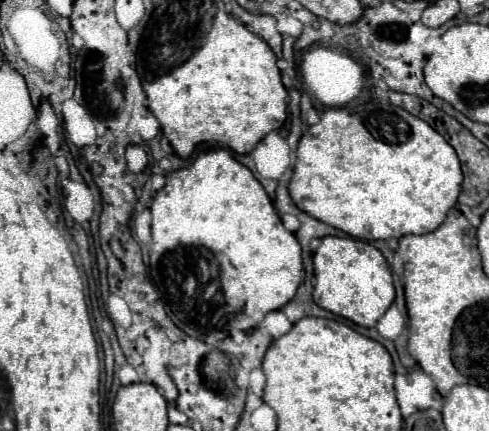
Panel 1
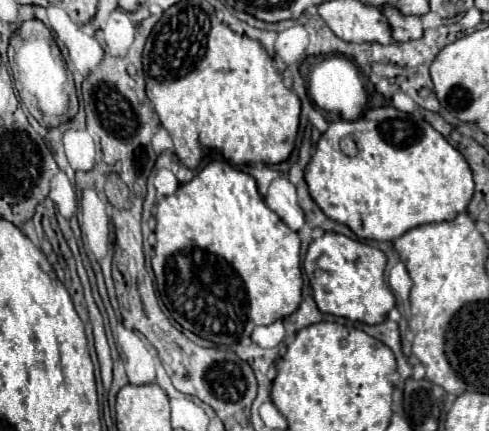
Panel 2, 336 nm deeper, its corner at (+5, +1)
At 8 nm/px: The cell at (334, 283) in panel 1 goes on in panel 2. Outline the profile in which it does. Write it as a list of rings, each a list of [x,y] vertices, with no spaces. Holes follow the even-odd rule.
[[[325,233],[315,239],[303,261],[319,311],[367,325],[383,323],[387,313],[395,307],[395,297],[385,285],[385,265],[387,257],[383,251],[339,233]]]

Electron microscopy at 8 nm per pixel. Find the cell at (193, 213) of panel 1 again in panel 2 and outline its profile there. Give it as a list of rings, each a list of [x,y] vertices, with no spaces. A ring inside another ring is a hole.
[[[211,161],[207,163],[189,183],[179,185],[179,189],[173,195],[167,195],[163,199],[159,199],[157,203],[157,211],[155,211],[155,255],[151,259],[151,267],[155,273],[155,281],[157,281],[157,289],[161,295],[161,301],[165,303],[165,307],[169,309],[171,317],[187,331],[193,331],[195,335],[209,339],[217,345],[233,345],[235,341],[239,341],[243,335],[251,335],[251,331],[257,325],[269,325],[277,319],[283,319],[287,315],[291,315],[293,311],[297,311],[299,303],[301,303],[301,287],[303,287],[303,279],[301,279],[301,243],[299,243],[299,235],[295,231],[291,231],[277,213],[273,213],[265,201],[261,199],[255,179],[235,167],[231,167],[227,161]]]

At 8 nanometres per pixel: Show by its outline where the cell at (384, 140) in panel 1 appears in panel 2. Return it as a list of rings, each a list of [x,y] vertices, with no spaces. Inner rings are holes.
[[[395,107],[369,109],[359,119],[329,123],[305,167],[305,183],[309,195],[329,219],[347,225],[359,239],[373,241],[395,241],[413,227],[449,221],[465,211],[473,197],[473,175],[463,155],[427,121],[405,115]]]

